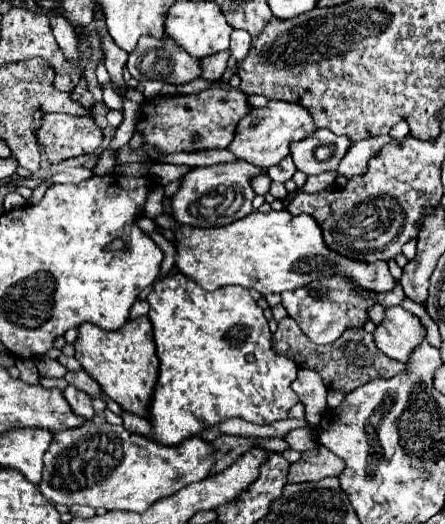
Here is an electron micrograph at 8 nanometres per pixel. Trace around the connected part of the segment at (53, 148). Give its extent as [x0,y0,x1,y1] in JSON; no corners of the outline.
[37,113,103,163]

